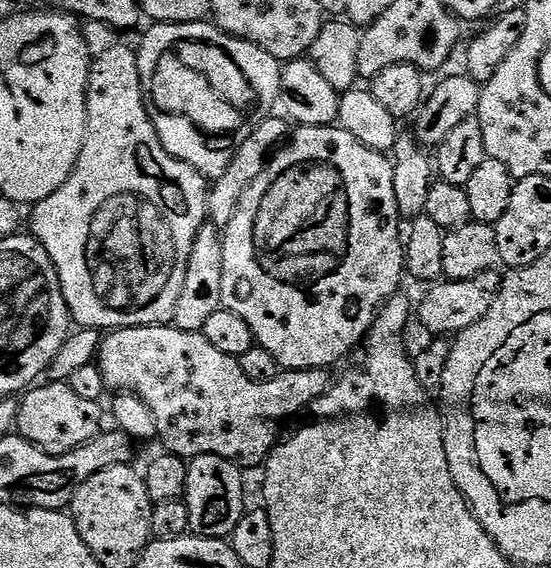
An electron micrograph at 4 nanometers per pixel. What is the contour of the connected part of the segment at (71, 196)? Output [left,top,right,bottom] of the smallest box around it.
[28,44,207,332]

